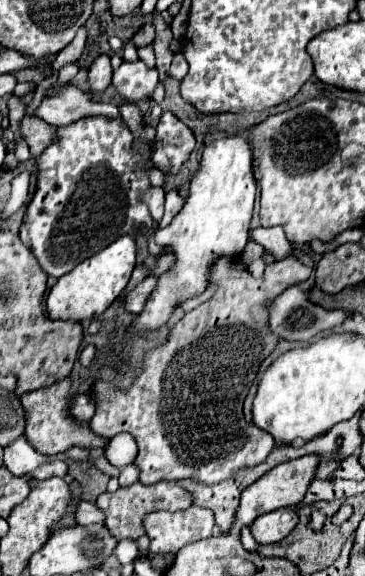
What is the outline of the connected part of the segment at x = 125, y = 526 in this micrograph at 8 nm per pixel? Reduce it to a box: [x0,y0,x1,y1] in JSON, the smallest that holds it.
[97,482,191,540]

